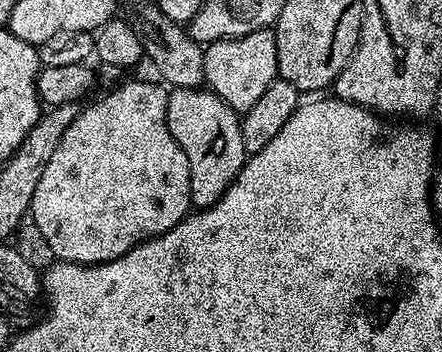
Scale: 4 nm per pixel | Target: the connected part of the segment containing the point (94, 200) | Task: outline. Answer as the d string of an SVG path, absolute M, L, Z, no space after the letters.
M159 81L128 82L93 106L85 105L66 128L54 156L46 160L38 188L34 188L30 222L44 237L53 259L93 266L121 258L140 242L170 232L193 209L190 164L166 124L169 91Z

